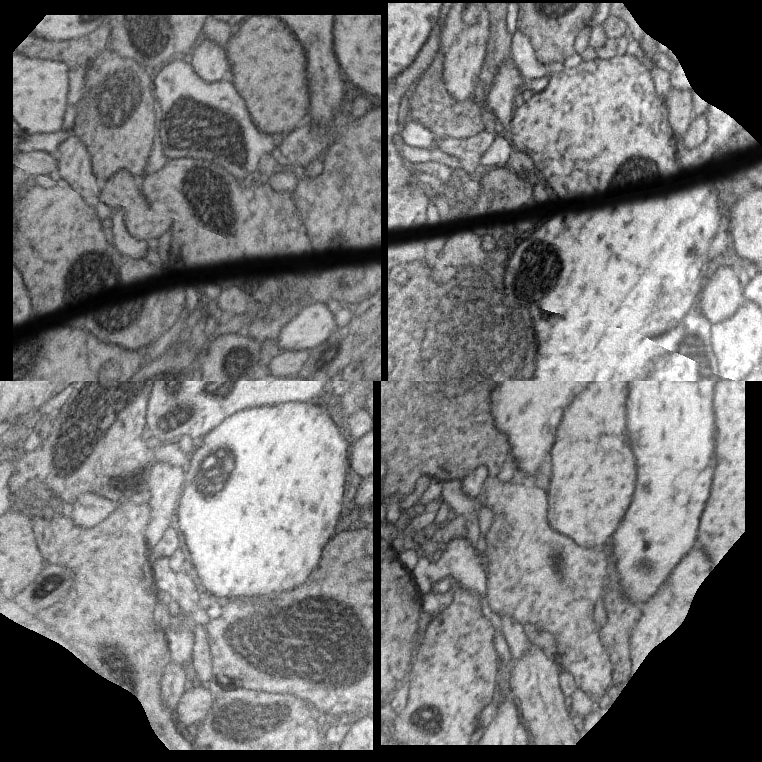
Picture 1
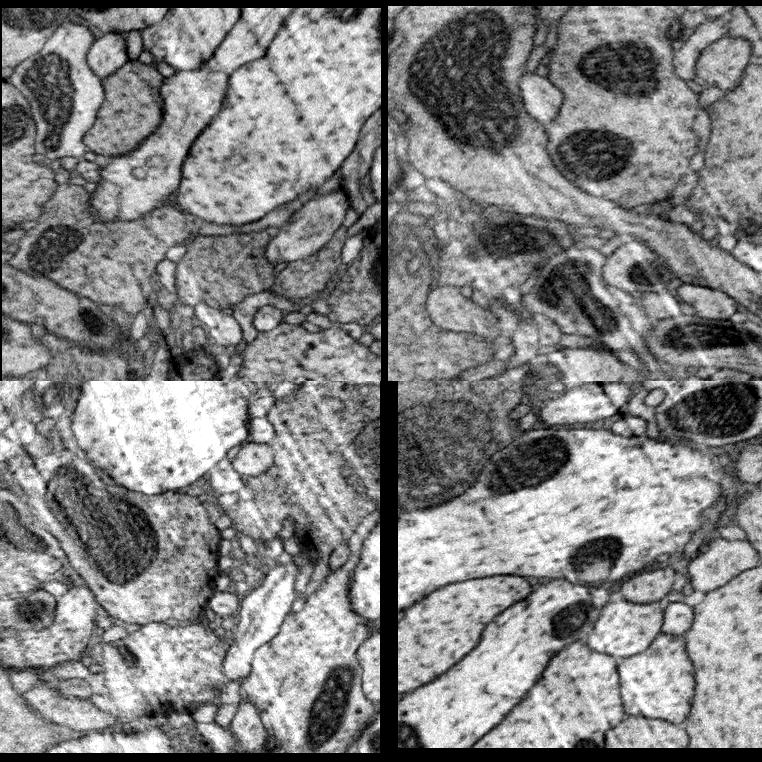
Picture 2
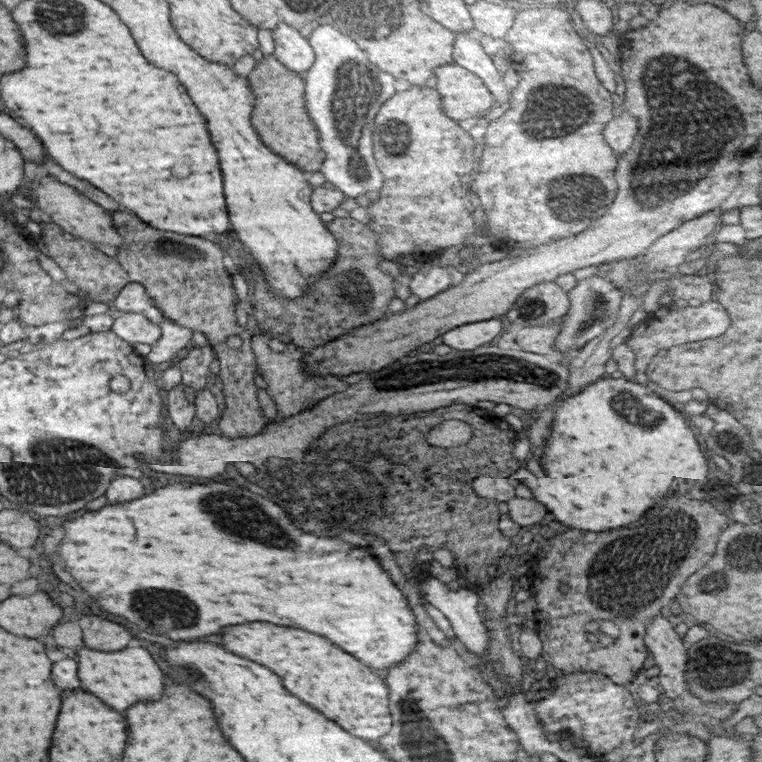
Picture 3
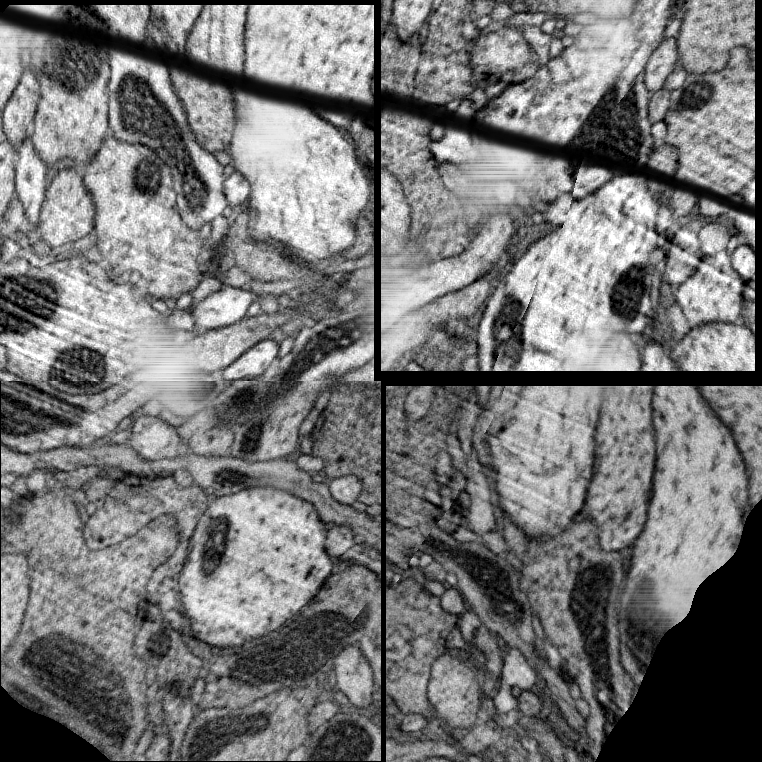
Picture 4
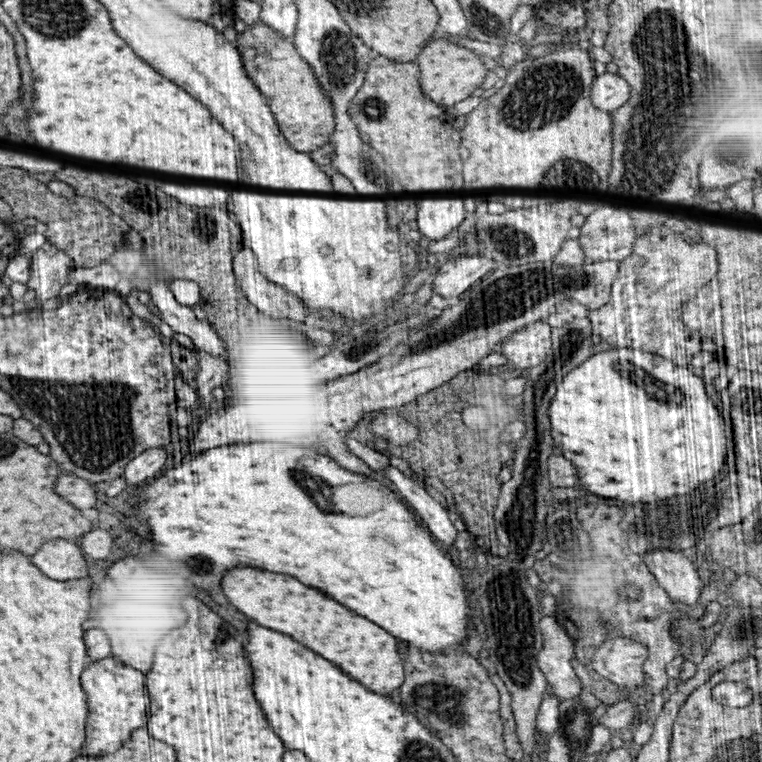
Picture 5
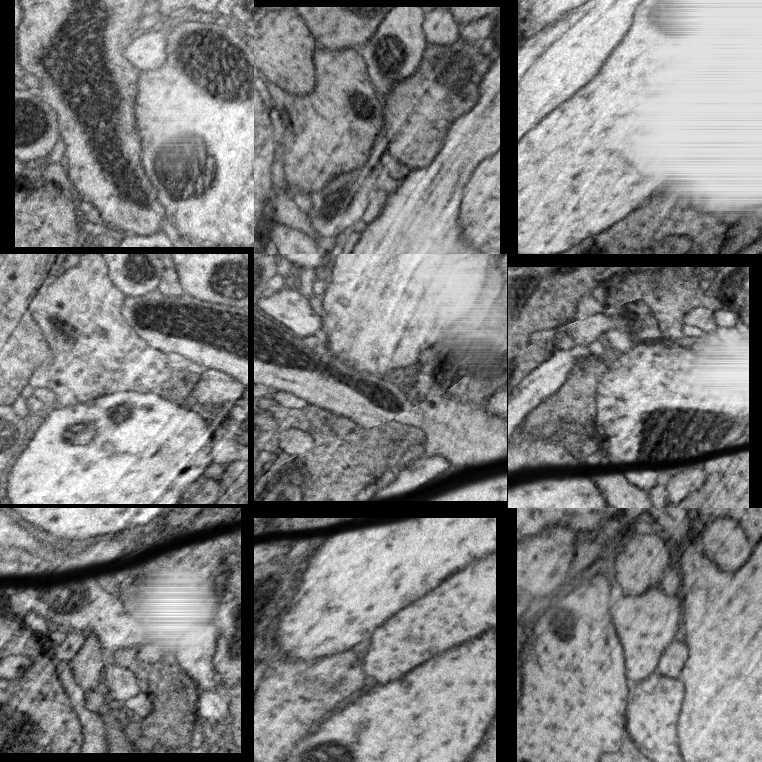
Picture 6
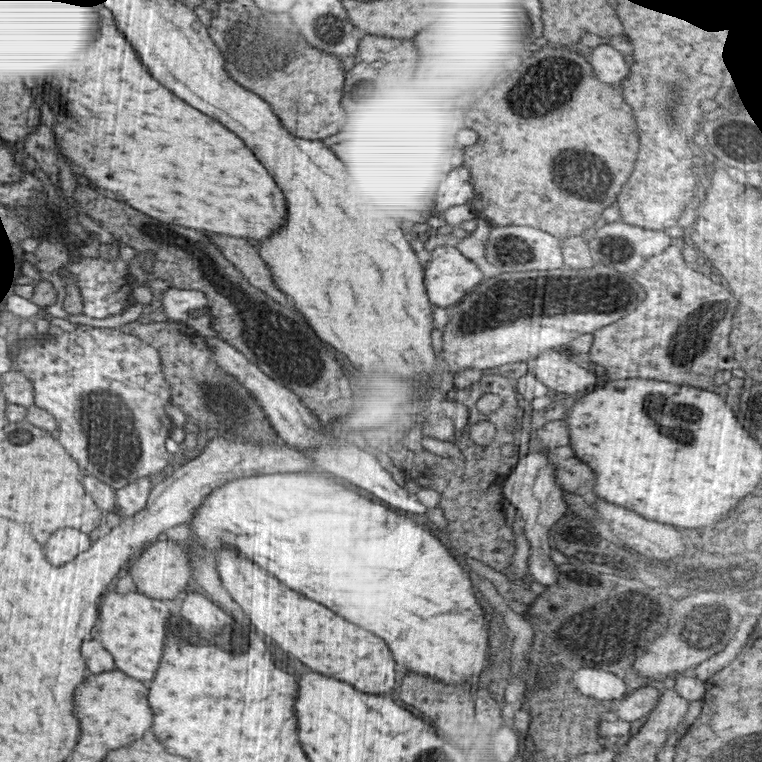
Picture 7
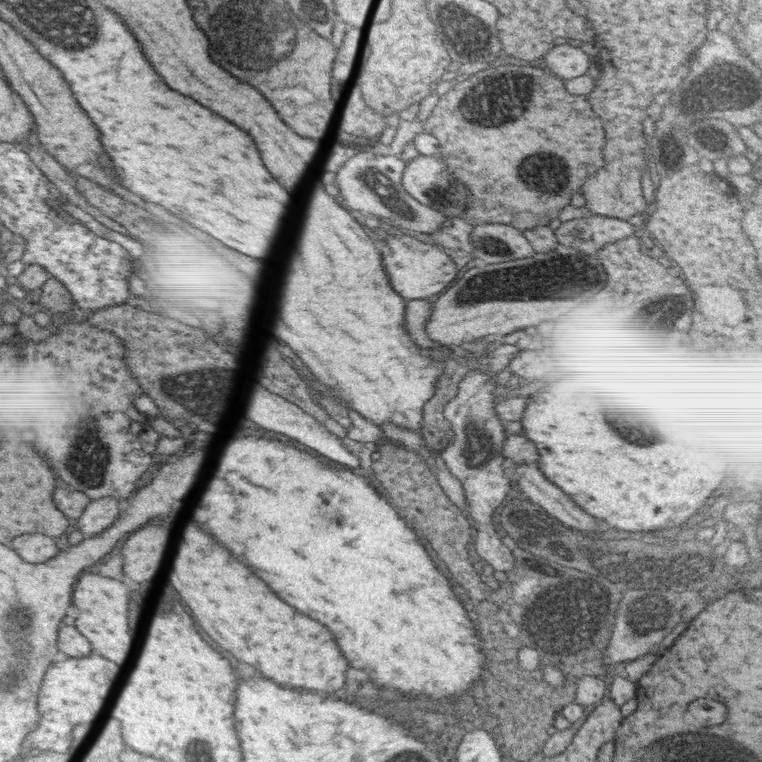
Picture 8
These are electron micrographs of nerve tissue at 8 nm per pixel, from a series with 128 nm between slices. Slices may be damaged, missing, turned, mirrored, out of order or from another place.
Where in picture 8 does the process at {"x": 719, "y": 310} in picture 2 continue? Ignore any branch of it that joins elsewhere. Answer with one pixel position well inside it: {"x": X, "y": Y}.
{"x": 419, "y": 271}

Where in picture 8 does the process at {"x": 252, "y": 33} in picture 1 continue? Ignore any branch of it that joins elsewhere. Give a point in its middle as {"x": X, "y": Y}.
{"x": 277, "y": 51}

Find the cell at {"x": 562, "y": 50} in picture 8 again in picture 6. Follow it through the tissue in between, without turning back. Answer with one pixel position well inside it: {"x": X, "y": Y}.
{"x": 149, "y": 50}

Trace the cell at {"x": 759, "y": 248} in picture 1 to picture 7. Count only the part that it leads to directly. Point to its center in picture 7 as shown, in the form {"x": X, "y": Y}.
{"x": 65, "y": 546}

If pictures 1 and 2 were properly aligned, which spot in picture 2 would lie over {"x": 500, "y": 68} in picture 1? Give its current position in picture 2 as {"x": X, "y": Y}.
{"x": 302, "y": 284}

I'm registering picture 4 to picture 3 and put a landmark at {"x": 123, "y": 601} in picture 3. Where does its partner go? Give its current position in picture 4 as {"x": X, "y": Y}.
{"x": 654, "y": 252}

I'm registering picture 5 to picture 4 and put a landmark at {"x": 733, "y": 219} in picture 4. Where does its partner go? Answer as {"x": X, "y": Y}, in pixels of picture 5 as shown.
{"x": 75, "y": 601}

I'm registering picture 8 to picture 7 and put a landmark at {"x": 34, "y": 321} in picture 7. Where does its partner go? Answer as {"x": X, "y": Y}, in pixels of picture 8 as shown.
{"x": 12, "y": 298}

